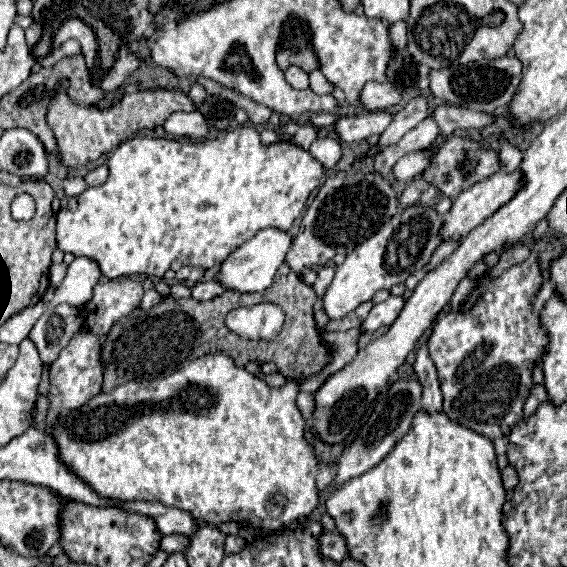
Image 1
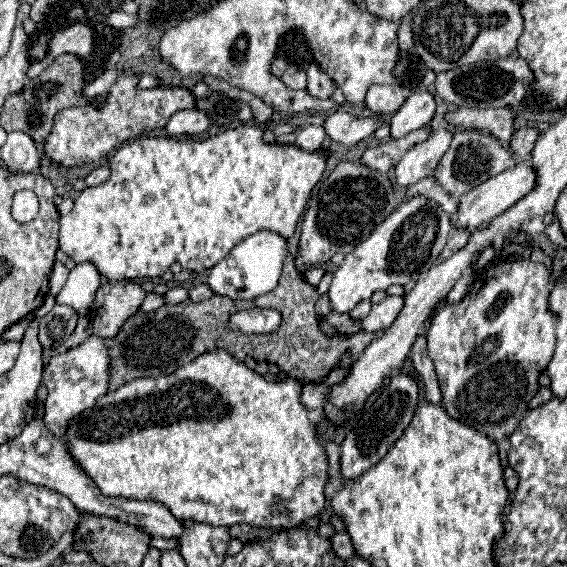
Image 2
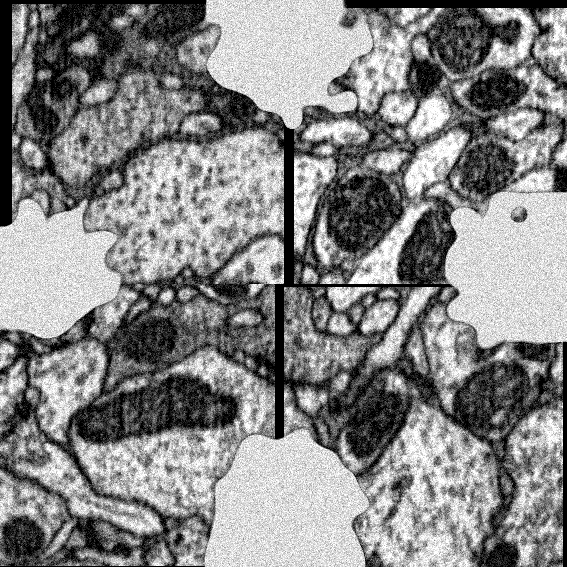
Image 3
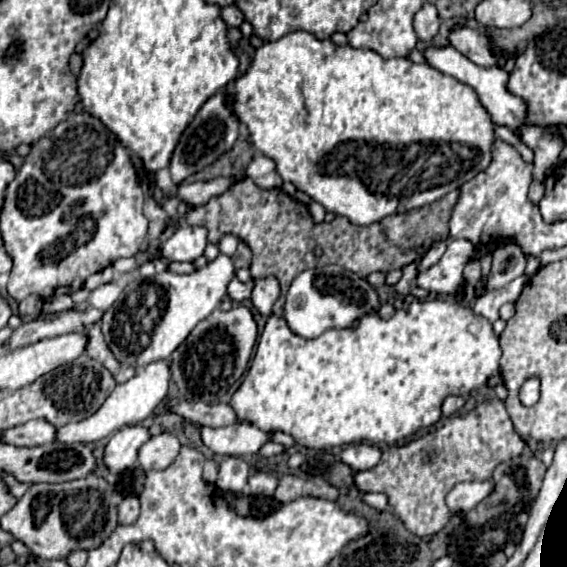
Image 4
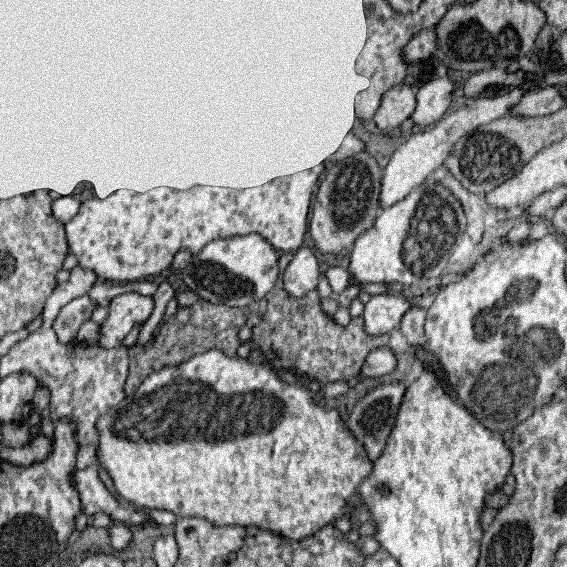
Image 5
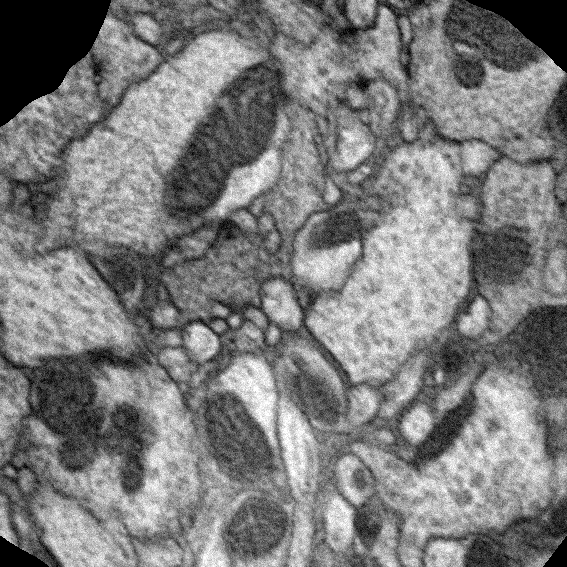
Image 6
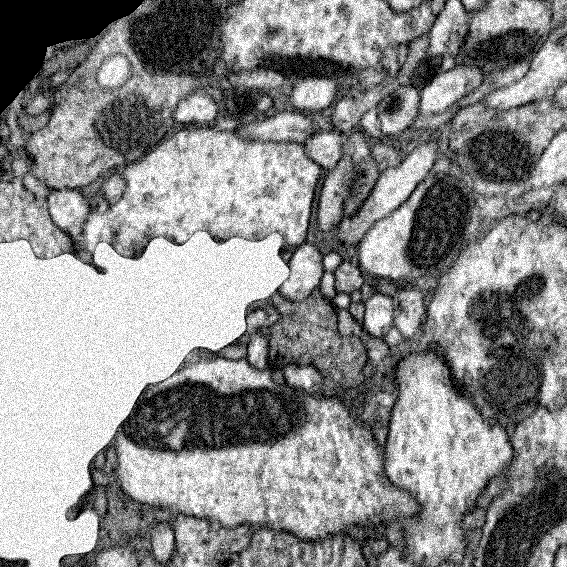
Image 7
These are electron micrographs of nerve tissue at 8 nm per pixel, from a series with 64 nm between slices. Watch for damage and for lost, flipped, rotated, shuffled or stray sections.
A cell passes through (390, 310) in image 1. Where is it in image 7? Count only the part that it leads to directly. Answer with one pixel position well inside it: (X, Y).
(379, 310)

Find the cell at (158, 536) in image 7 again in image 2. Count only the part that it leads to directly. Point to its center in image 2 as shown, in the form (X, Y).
(172, 565)

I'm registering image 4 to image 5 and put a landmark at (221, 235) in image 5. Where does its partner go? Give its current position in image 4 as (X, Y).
(341, 338)

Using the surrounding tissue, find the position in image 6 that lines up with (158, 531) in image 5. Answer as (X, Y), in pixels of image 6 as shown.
(163, 33)

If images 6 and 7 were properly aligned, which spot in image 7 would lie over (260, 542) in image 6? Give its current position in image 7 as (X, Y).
(503, 145)

